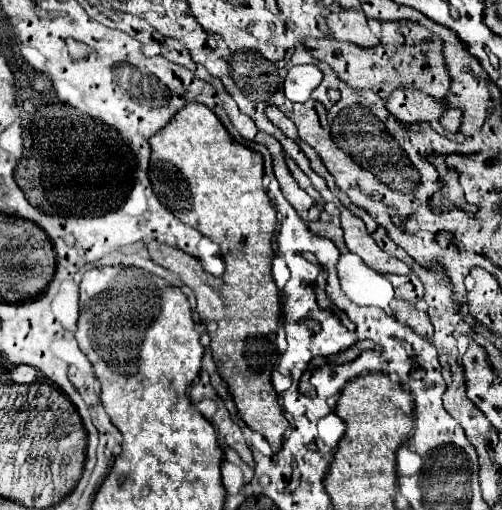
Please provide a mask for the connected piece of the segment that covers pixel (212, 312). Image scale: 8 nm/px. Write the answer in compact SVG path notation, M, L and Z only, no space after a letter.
M190 102L184 108L180 108L174 114L174 118L162 128L162 132L156 132L150 138L150 148L152 156L148 176L158 200L182 222L192 224L196 230L200 230L204 236L208 236L212 242L220 246L226 270L222 276L212 276L206 270L202 270L200 262L194 256L182 252L180 248L162 244L158 240L148 242L148 254L156 264L178 274L180 280L194 292L198 316L206 324L206 332L210 334L212 360L220 376L228 384L240 418L246 422L250 430L262 434L270 442L270 446L278 450L282 446L282 434L288 426L288 420L282 414L282 406L278 404L278 394L274 392L270 382L270 374L278 364L276 330L280 326L278 318L282 310L280 292L270 276L270 260L274 256L272 238L278 220L276 210L272 208L270 198L266 196L262 186L264 178L262 154L234 142L234 138L222 126L216 114L198 102Z

